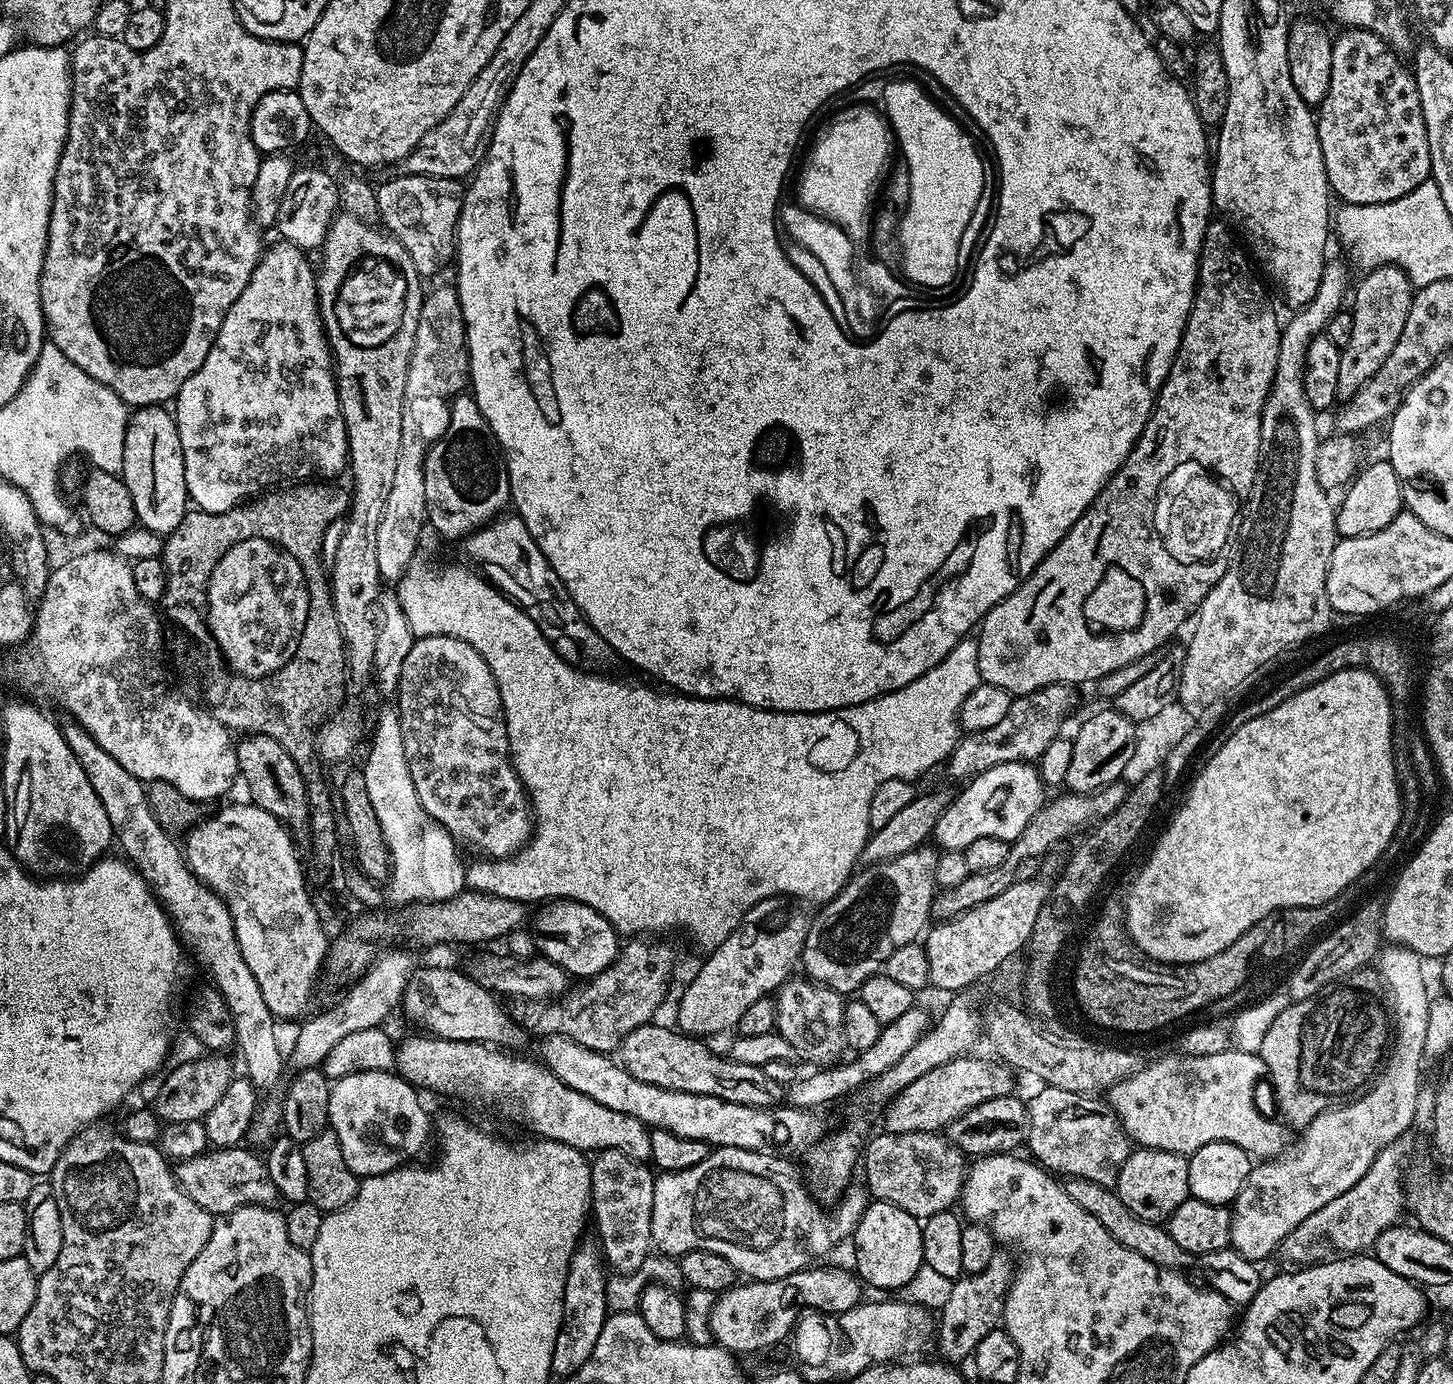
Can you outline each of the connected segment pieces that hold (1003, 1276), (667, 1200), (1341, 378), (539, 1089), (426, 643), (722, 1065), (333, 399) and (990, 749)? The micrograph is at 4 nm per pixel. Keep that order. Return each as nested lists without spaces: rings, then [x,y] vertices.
[[[997,1254],[992,1257],[986,1270],[972,1275],[963,1275],[953,1283],[950,1299],[938,1309],[938,1344],[947,1363],[956,1366],[959,1360],[967,1361],[976,1351],[978,1342],[990,1334],[990,1330],[1001,1327],[1004,1318],[1004,1300],[1008,1287],[1012,1285],[1014,1260],[1011,1255]]]
[[[717,1147],[709,1151],[708,1156],[698,1162],[698,1166],[690,1166],[690,1170],[678,1170],[677,1172],[660,1172],[654,1182],[654,1210],[650,1214],[650,1234],[652,1243],[657,1253],[663,1254],[668,1258],[679,1258],[685,1256],[690,1250],[710,1250],[714,1254],[722,1254],[733,1266],[737,1273],[746,1275],[752,1280],[769,1280],[774,1278],[786,1278],[792,1272],[798,1272],[801,1268],[807,1268],[819,1256],[824,1256],[832,1248],[832,1220],[823,1212],[821,1205],[814,1199],[805,1177],[798,1169],[792,1165],[791,1159],[783,1155],[775,1154],[771,1156],[771,1151],[755,1152],[754,1150],[734,1149]]]
[[[1393,264],[1374,268],[1360,279],[1360,285],[1357,288],[1355,285],[1350,305],[1354,330],[1350,330],[1350,342],[1340,349],[1336,394],[1341,401],[1354,398],[1354,394],[1358,394],[1358,390],[1362,390],[1374,374],[1378,374],[1378,366],[1390,358],[1390,350],[1394,350],[1398,337],[1402,335],[1402,326],[1406,326],[1406,314],[1410,314],[1410,302],[1414,295],[1410,278]]]
[[[431,1034],[410,1036],[395,1045],[395,1071],[417,1089],[429,1088],[456,1100],[493,1104],[508,1116],[521,1120],[537,1137],[574,1146],[585,1154],[617,1148],[626,1158],[651,1161],[650,1129],[647,1125],[602,1106],[586,1094],[571,1089],[544,1064],[523,1060],[520,1054],[473,1040],[440,1040]]]
[[[421,635],[402,662],[398,705],[406,763],[426,814],[442,825],[457,845],[465,844],[484,856],[493,856],[493,861],[507,860],[525,848],[532,839],[534,813],[528,791],[512,765],[502,698],[486,658],[462,638]]]
[[[649,1022],[632,1030],[621,1042],[618,1060],[640,1082],[666,1091],[713,1095],[726,1102],[749,1104],[750,1107],[775,1109],[786,1100],[785,1085],[770,1082],[763,1068],[743,1064],[731,1058],[723,1060],[707,1048],[703,1039],[681,1034],[675,1027],[663,1028]]]
[[[275,243],[263,249],[258,266],[254,266],[254,274],[250,274],[250,282],[246,282],[246,290],[238,294],[238,302],[234,302],[226,318],[222,318],[222,326],[210,346],[210,354],[206,354],[206,362],[202,362],[202,366],[198,366],[198,370],[194,370],[194,374],[190,374],[186,382],[182,382],[174,401],[178,438],[182,438],[182,462],[186,470],[188,499],[202,512],[225,512],[245,503],[249,498],[259,497],[273,486],[280,486],[285,482],[336,478],[332,476],[348,468],[348,434],[336,393],[332,351],[328,348],[328,340],[324,337],[324,322],[320,319],[320,295],[316,293],[317,269],[304,257],[307,256],[305,249],[293,244]]]
[[[1051,684],[1024,696],[1016,696],[1010,710],[994,726],[961,735],[956,748],[948,756],[946,769],[959,782],[967,782],[980,772],[1006,762],[1039,761],[1042,750],[1061,735],[1064,719],[1076,704],[1077,689],[1070,684]]]

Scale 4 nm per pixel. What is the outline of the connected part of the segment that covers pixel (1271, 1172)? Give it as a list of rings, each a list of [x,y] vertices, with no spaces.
[[[1399,946],[1386,948],[1378,956],[1378,963],[1380,962],[1378,971],[1383,987],[1386,989],[1387,999],[1390,1001],[1390,1016],[1394,1021],[1394,1039],[1391,1041],[1386,1063],[1378,1079],[1367,1091],[1318,1114],[1318,1118],[1314,1118],[1314,1122],[1310,1122],[1308,1127],[1303,1129],[1301,1136],[1304,1137],[1297,1144],[1295,1141],[1279,1156],[1253,1165],[1250,1174],[1246,1176],[1246,1181],[1242,1182],[1242,1188],[1233,1200],[1230,1210],[1232,1213],[1231,1247],[1247,1260],[1261,1262],[1260,1260],[1268,1257],[1272,1252],[1274,1254],[1291,1230],[1294,1230],[1300,1222],[1305,1222],[1310,1214],[1314,1214],[1328,1202],[1332,1202],[1346,1190],[1350,1190],[1370,1170],[1379,1152],[1388,1143],[1394,1142],[1407,1133],[1412,1128],[1411,1124],[1418,1119],[1416,1107],[1422,1101],[1420,1064],[1425,1063],[1423,1046],[1426,1044],[1426,1024],[1429,1021],[1433,997],[1428,996],[1428,984],[1424,981],[1425,961],[1422,957],[1417,952],[1411,952],[1409,948]]]

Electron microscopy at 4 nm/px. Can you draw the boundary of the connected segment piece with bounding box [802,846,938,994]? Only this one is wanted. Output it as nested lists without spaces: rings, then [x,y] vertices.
[[[932,846],[915,848],[884,864],[863,867],[853,875],[840,895],[823,905],[817,911],[820,913],[809,923],[802,957],[802,968],[808,971],[805,972],[807,979],[841,994],[855,993],[870,977],[883,969],[886,958],[890,958],[898,946],[913,943],[925,931],[932,916],[932,900],[938,891],[934,878],[937,855],[937,849]]]

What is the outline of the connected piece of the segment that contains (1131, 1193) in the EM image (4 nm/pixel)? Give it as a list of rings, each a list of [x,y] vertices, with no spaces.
[[[1137,1147],[1135,1150],[1129,1151],[1126,1162],[1116,1179],[1114,1190],[1122,1198],[1122,1202],[1126,1202],[1126,1206],[1130,1206],[1130,1210],[1134,1210],[1134,1214],[1138,1214],[1138,1218],[1157,1222],[1167,1221],[1168,1217],[1174,1214],[1174,1210],[1178,1210],[1178,1206],[1182,1206],[1182,1202],[1189,1199],[1190,1196],[1188,1191],[1188,1156],[1157,1148]]]

